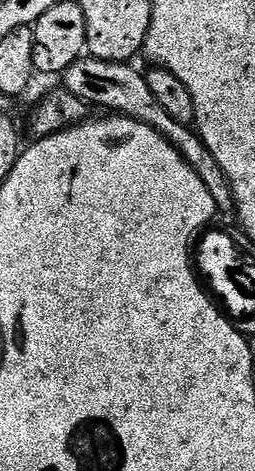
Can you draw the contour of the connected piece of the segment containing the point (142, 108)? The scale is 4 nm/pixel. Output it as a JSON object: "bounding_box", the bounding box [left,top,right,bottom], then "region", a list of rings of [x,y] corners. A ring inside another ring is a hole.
{"bounding_box":[62,57,236,216],"region":[[[82,57],[78,61],[74,61],[74,65],[70,65],[70,69],[66,69],[62,76],[62,87],[72,93],[74,97],[78,97],[86,104],[93,108],[105,107],[105,112],[125,115],[128,119],[134,121],[142,121],[142,125],[150,125],[160,135],[166,137],[166,141],[170,141],[170,145],[174,145],[174,149],[184,158],[186,165],[190,165],[190,169],[194,169],[194,173],[198,173],[198,177],[202,177],[202,185],[206,185],[210,197],[214,197],[214,205],[217,212],[221,216],[235,216],[236,198],[230,189],[230,181],[226,177],[226,173],[222,173],[222,165],[218,165],[218,160],[214,158],[214,153],[210,153],[210,149],[206,149],[206,141],[202,141],[202,137],[189,124],[174,121],[174,117],[170,117],[170,113],[166,113],[166,109],[162,109],[162,104],[154,98],[154,93],[150,89],[145,72],[142,70],[135,71],[132,65],[128,63],[107,63],[101,59],[93,59],[91,57]]]}

